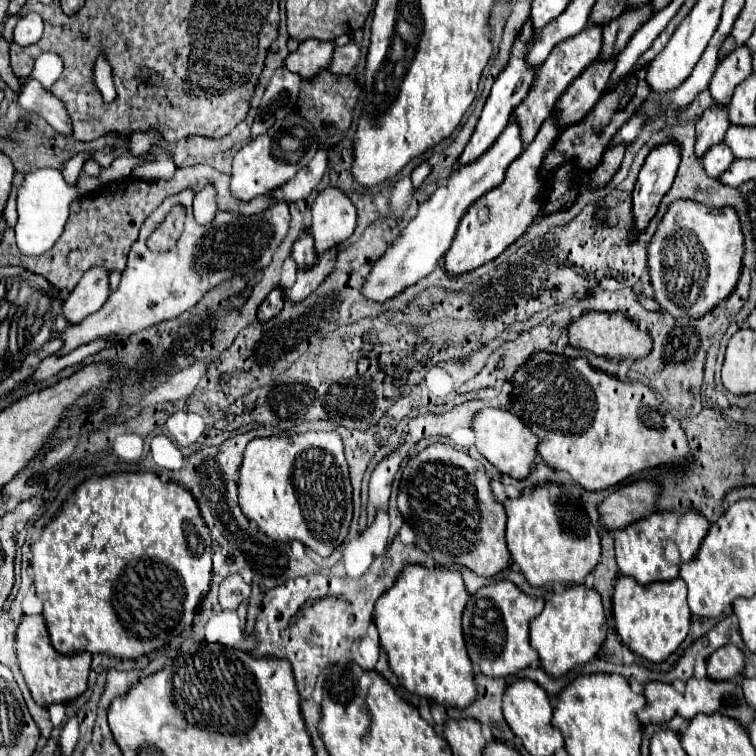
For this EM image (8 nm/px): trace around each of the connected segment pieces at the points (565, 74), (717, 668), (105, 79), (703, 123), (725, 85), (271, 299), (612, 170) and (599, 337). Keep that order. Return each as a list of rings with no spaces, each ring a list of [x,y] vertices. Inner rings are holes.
[[[587,25],[579,35],[565,39],[563,43],[559,43],[551,55],[547,57],[547,61],[539,67],[537,71],[537,79],[533,89],[529,91],[527,99],[513,111],[513,115],[517,117],[519,125],[521,125],[521,135],[523,135],[523,143],[529,145],[535,135],[539,133],[541,125],[545,123],[545,119],[553,113],[555,109],[555,99],[559,99],[559,95],[563,95],[563,91],[573,83],[575,77],[581,75],[583,69],[587,69],[599,55],[599,47],[603,47],[603,27],[591,27]]]
[[[723,645],[719,647],[709,659],[709,677],[717,681],[727,681],[743,673],[745,655],[735,645]]]
[[[99,57],[97,63],[95,63],[95,83],[97,83],[103,99],[107,103],[111,103],[115,99],[115,87],[113,87],[111,67],[109,67],[109,63],[103,57]]]
[[[709,107],[705,109],[705,113],[697,119],[697,145],[695,145],[695,153],[697,157],[701,157],[711,145],[721,143],[723,135],[727,133],[727,127],[731,125],[731,121],[727,119],[727,107]]]
[[[743,45],[735,51],[731,51],[731,55],[727,55],[727,59],[719,61],[719,67],[717,67],[711,87],[709,87],[715,103],[729,105],[733,89],[753,73],[751,59],[753,59],[753,53],[747,51],[747,45]]]
[[[277,287],[277,289],[273,289],[269,295],[267,295],[267,299],[263,301],[263,315],[265,317],[259,317],[259,321],[269,321],[269,319],[273,319],[275,315],[279,315],[279,311],[283,309],[283,305],[285,305],[285,299],[283,299],[283,291],[281,291],[281,287]]]
[[[611,147],[605,151],[599,167],[593,171],[591,175],[591,187],[603,187],[607,185],[613,175],[619,171],[621,167],[621,161],[623,161],[623,155],[625,155],[625,149],[627,147]]]
[[[587,311],[577,321],[569,325],[569,343],[577,349],[587,349],[595,355],[607,359],[639,359],[651,353],[651,335],[641,331],[635,321],[627,319],[623,313],[605,313],[605,311]]]

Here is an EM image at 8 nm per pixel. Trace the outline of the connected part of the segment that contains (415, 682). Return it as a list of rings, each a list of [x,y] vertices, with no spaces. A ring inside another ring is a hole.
[[[405,565],[397,575],[395,583],[377,599],[375,603],[375,625],[379,631],[379,641],[383,651],[387,653],[391,671],[399,677],[401,685],[421,697],[429,697],[437,703],[467,707],[477,697],[477,689],[473,683],[471,661],[465,649],[463,631],[461,631],[461,615],[469,593],[463,585],[461,571],[451,571],[443,567],[425,567],[425,565]]]

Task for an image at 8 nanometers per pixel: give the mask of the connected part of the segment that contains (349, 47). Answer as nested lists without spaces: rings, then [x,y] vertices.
[[[353,41],[343,47],[335,47],[335,55],[333,55],[333,61],[329,63],[329,71],[337,73],[337,75],[351,73],[351,69],[359,61],[359,55],[361,55],[361,47]]]

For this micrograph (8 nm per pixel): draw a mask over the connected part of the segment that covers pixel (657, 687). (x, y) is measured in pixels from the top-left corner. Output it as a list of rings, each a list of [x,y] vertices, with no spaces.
[[[651,681],[645,685],[645,707],[639,713],[639,719],[643,725],[649,723],[665,723],[675,713],[679,703],[683,701],[683,695],[679,695],[669,683]]]

